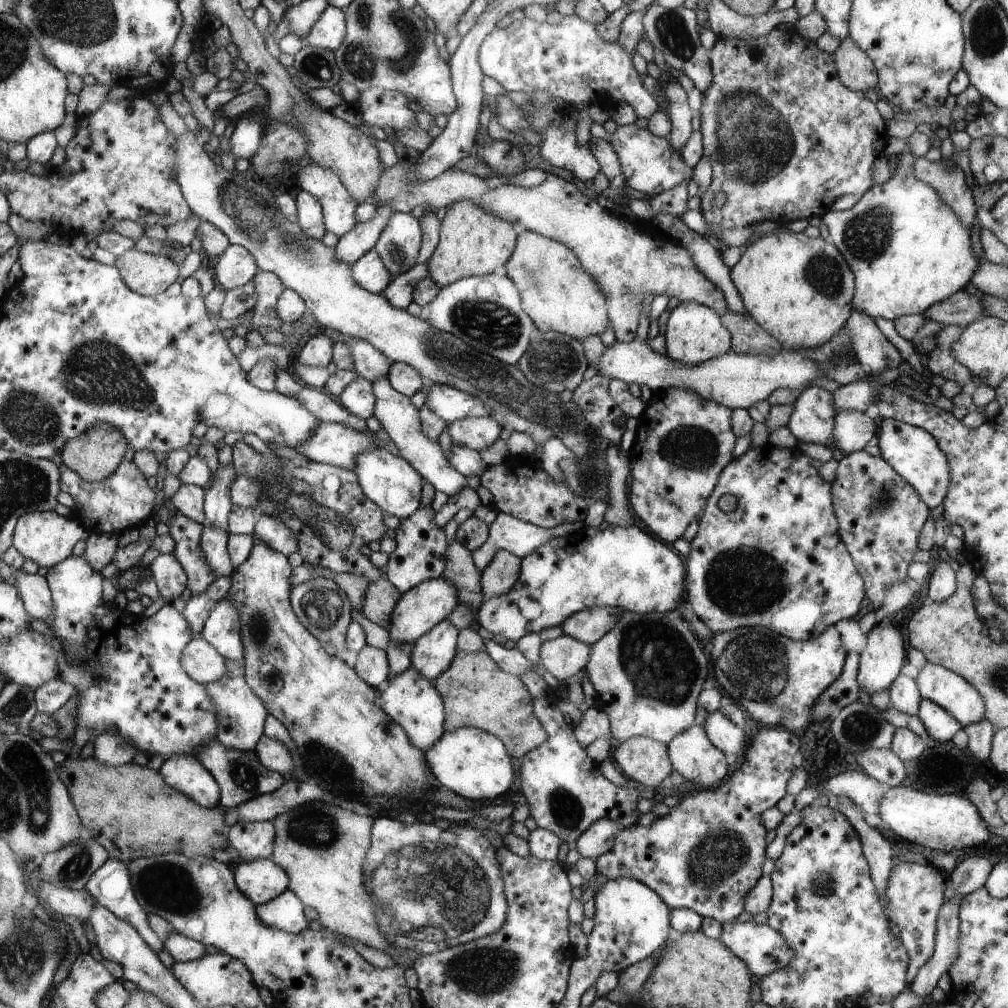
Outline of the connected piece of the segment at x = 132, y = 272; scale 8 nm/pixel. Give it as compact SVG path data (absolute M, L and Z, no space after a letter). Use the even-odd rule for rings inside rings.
M128 250L114 266L133 291L146 297L165 293L178 280L178 266L164 255Z

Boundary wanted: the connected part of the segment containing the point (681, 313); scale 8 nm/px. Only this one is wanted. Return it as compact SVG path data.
M682 302L678 304L666 322L666 355L676 362L686 364L686 366L696 366L702 362L713 361L720 358L726 352L730 353L730 332L722 323L721 316L708 306L703 306L698 302Z

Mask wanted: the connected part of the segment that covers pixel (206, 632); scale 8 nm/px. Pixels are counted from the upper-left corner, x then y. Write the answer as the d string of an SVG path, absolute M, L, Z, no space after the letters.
M222 598L216 604L200 632L200 637L228 660L238 661L245 657L240 616L230 598Z

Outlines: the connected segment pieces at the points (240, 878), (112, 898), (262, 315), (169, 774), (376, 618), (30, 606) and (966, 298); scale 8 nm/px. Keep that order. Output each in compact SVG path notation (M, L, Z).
M269 859L240 862L234 875L242 894L257 905L274 901L289 890L289 876L284 868Z
M115 859L106 860L106 862L92 874L88 882L86 882L84 890L93 898L96 898L100 906L104 906L106 910L110 910L113 914L116 914L118 918L122 918L124 922L130 922L132 926L136 927L154 951L157 952L163 949L164 943L152 931L152 928L150 928L147 922L147 913L142 909L142 906L140 906L138 900L136 900L133 895L130 874L126 863L122 863L120 860Z
M259 271L253 279L258 294L258 304L254 306L251 326L253 329L270 328L270 330L281 330L279 318L268 315L273 312L273 306L284 292L285 287L282 280L269 271Z
M195 755L168 758L157 772L168 786L182 790L182 794L202 807L221 805L220 784Z
M385 577L369 584L364 594L362 613L368 620L388 629L393 619L393 611L401 599L401 592Z
M16 569L14 577L9 580L14 586L18 586L18 594L22 598L22 604L30 617L40 620L52 618L54 604L48 587L48 580L39 574L28 574Z
M966 289L956 292L953 297L946 298L946 301L930 306L924 313L924 318L928 318L928 321L945 326L960 326L963 330L983 317L980 295L968 294Z

